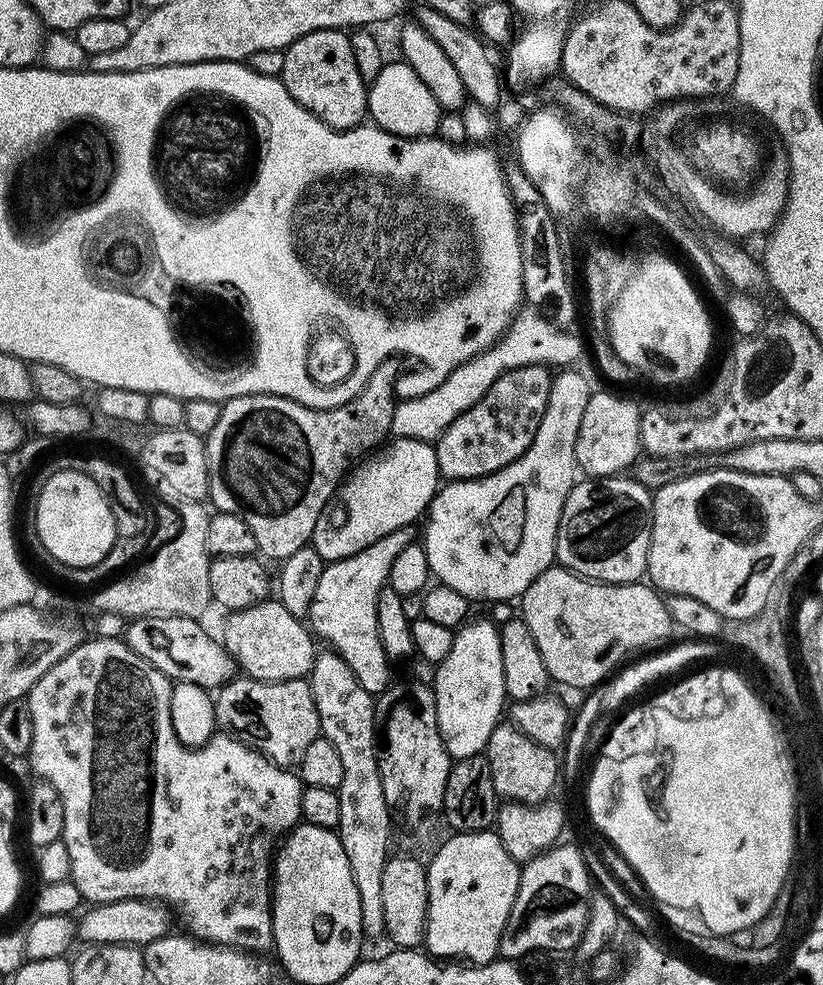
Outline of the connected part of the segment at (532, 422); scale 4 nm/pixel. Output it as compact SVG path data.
M527 364L510 370L470 406L434 442L438 470L445 481L479 480L514 462L534 442L542 414L546 414L546 398L550 398L553 373L543 364Z

